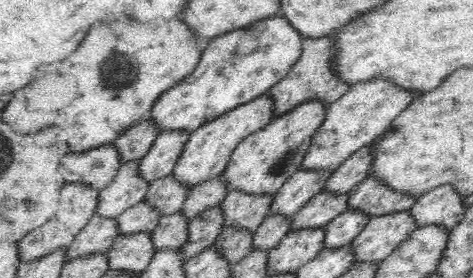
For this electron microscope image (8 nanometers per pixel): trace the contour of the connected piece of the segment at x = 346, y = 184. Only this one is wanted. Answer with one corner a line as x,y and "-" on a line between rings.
370,146
361,147
360,150
350,155
342,165
332,170
332,174
320,192
348,193
369,176
372,163
374,163
374,152
370,150

